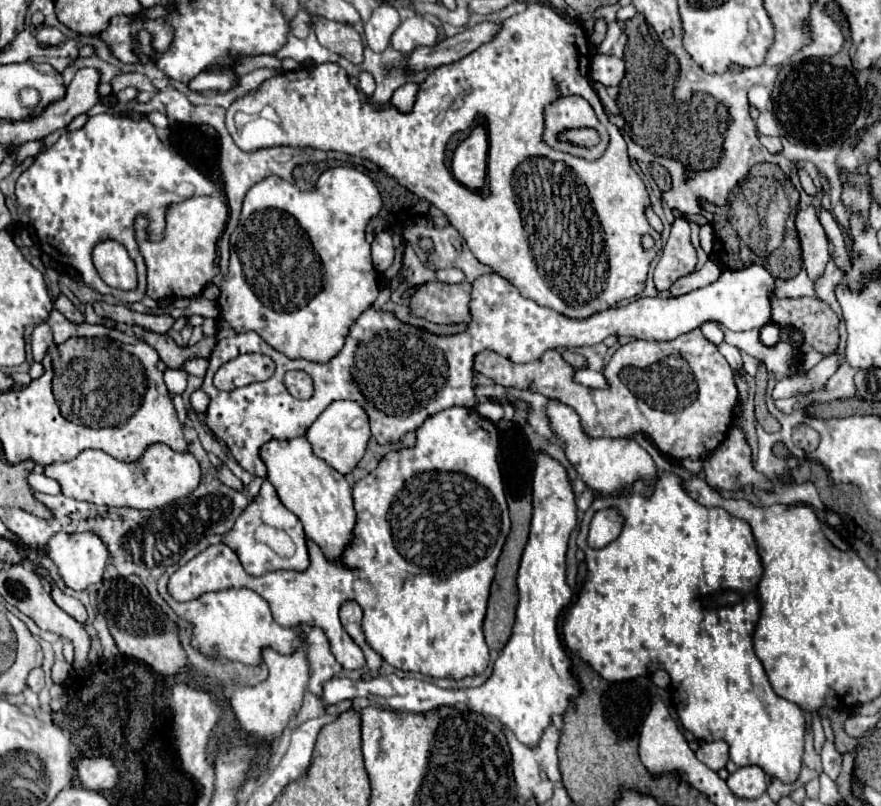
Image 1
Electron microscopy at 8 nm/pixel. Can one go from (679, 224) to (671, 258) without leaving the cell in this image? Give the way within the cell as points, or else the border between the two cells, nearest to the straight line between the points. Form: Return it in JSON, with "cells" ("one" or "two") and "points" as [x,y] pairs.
{"cells":"one","points":[[683,242]]}

